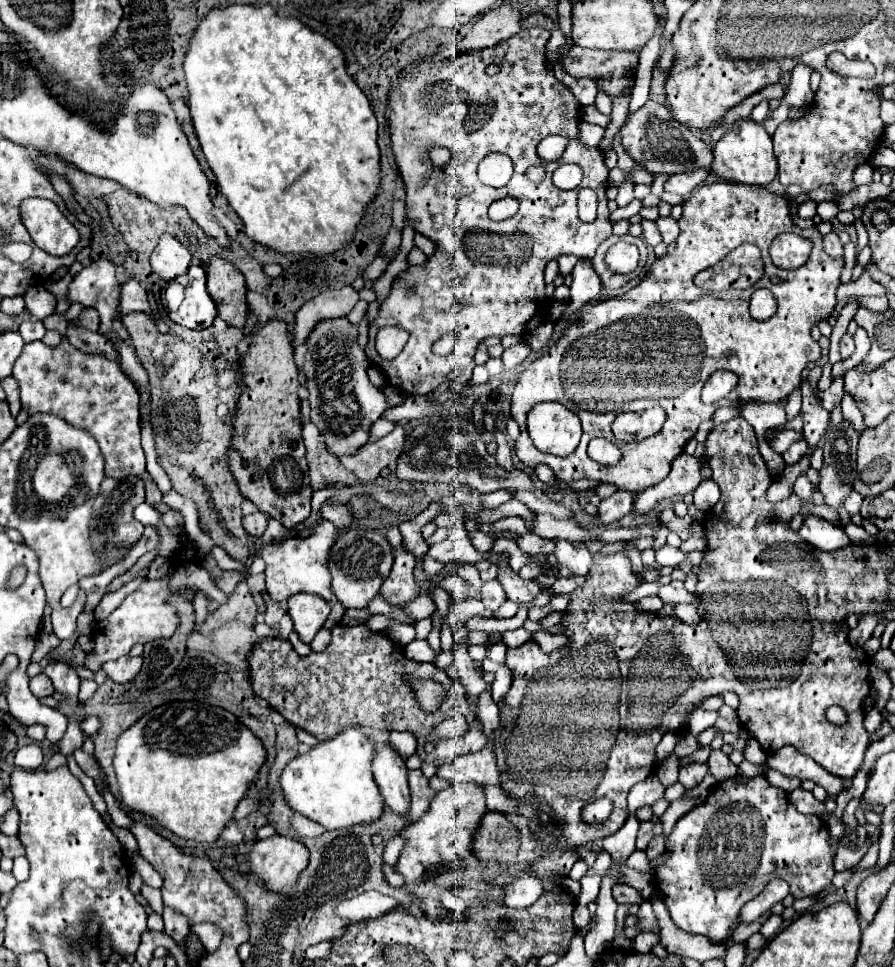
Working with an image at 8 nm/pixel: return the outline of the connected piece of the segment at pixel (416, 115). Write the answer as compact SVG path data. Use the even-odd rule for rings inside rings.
M528 28L528 30L518 32L518 34L512 38L512 42L502 42L502 44L496 44L496 46L492 46L492 48L474 50L474 52L470 52L470 54L462 54L462 56L458 56L458 58L446 58L446 60L440 60L440 62L424 60L424 62L420 62L414 70L410 70L410 72L392 88L392 94L390 94L390 100L388 100L388 108L390 108L390 114L388 114L390 144L392 144L392 152L394 152L394 158L396 158L396 166L398 166L398 170L400 170L400 174L402 174L402 180L404 180L404 184L406 184L408 218L410 218L410 222L412 222L412 226L414 226L416 232L420 232L420 234L424 234L424 236L428 236L430 240L436 242L436 252L428 258L426 268L424 268L424 266L410 266L406 272L402 272L402 274L398 276L398 280L394 280L390 294L386 296L386 300L384 300L382 306L380 306L378 318L370 324L366 356L368 356L368 360L370 360L376 368L380 368L380 372L382 372L384 376L388 376L388 384L394 386L396 390L404 390L406 394L412 394L412 396L416 396L416 394L430 394L430 392L434 392L440 384L448 382L448 374L450 374L454 368L458 368L458 366L462 368L462 374L460 374L460 378L456 378L456 380L450 382L450 388L452 388L456 394L462 394L464 390L468 390L468 384L470 384L470 378L472 378L472 370L474 370L474 352L476 352L478 344L480 344L484 338L488 338L488 336L506 336L506 334L526 336L526 334L530 334L534 328L538 328L542 322L546 322L546 320L550 318L550 308L552 308L552 304L550 304L550 300L548 300L546 294L544 294L544 268L546 268L546 264L548 264L550 260L556 260L556 258L562 256L562 254L574 254L574 256L578 256L578 258L590 260L590 258L596 254L596 248L612 234L612 224L610 224L610 220L608 220L608 216L610 216L610 212L608 212L608 198L606 198L608 166L606 166L606 162L604 162L604 152L602 152L600 148L588 148L588 146L584 146L584 144L578 142L580 102L572 96L572 92L570 92L562 82L558 82L558 80L554 78L552 72L546 70L544 62L546 62L546 42L548 42L548 38L550 38L550 32L548 32L548 30L544 30L544 28ZM492 62L496 62L496 64L502 66L498 78L486 78L486 66L492 64ZM550 134L560 134L560 136L568 138L570 144L566 146L566 152L564 152L564 156L562 156L558 162L546 164L546 162L542 162L542 160L538 158L538 154L536 154L536 144L538 144L544 136L550 136ZM434 146L444 146L444 148L448 148L448 150L452 152L452 160L450 160L450 164L448 164L444 170L434 168L434 166L430 164L428 150L434 148ZM490 152L506 154L506 156L510 156L510 160L514 162L514 174L512 174L510 182L508 182L504 188L490 188L490 186L484 186L484 184L478 180L478 174L476 174L478 162L480 162L482 158L486 158ZM566 162L576 162L576 164L580 164L580 166L582 166L582 172L584 172L584 178L582 178L580 186L574 188L574 190L558 190L558 188L552 184L552 172L554 172L560 164L566 164ZM530 166L542 166L542 168L546 170L546 176L544 176L542 182L532 182L532 180L526 176L526 170L528 170ZM582 188L592 188L592 190L596 190L596 194L598 194L598 218L596 218L592 224L586 224L586 222L582 222L582 220L578 218L576 198L578 198L578 192L580 192ZM496 196L514 196L514 198L518 200L518 204L520 204L518 212L516 212L512 218L502 220L502 222L490 220L488 214L486 214L486 210L488 210L488 206L496 200ZM382 326L398 326L398 328L404 328L404 330L410 334L410 340L406 342L404 350L402 350L396 358L392 358L392 360L384 360L384 358L376 352L376 348L374 348L376 332L378 332L378 328L382 328ZM446 332L456 332L456 338L458 338L458 340L456 340L456 346L454 346L454 350L452 350L448 356L434 356L432 344L434 344L434 340L442 338L442 334L446 334Z

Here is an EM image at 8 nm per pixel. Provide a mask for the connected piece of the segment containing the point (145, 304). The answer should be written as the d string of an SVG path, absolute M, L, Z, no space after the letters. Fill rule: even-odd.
M126 280L120 290L120 310L126 312L144 312L150 314L148 292L138 280Z

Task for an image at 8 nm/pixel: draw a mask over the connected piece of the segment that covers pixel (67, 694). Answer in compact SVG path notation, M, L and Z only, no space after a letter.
M56 662L56 664L48 664L44 668L46 676L52 680L56 692L64 694L64 700L70 704L70 706L78 706L78 686L80 686L80 678L76 674L74 668L62 664L62 662Z

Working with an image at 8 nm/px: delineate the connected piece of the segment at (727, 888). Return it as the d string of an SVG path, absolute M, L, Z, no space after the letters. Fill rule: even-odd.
M738 774L718 782L704 806L692 808L676 822L666 842L672 854L668 862L656 870L654 884L664 894L664 904L678 928L722 942L730 938L740 908L756 898L774 878L786 880L796 900L816 896L830 886L834 876L834 850L828 840L828 826L818 816L800 814L788 802L786 792L768 782L766 774L756 774L752 778L742 778Z

